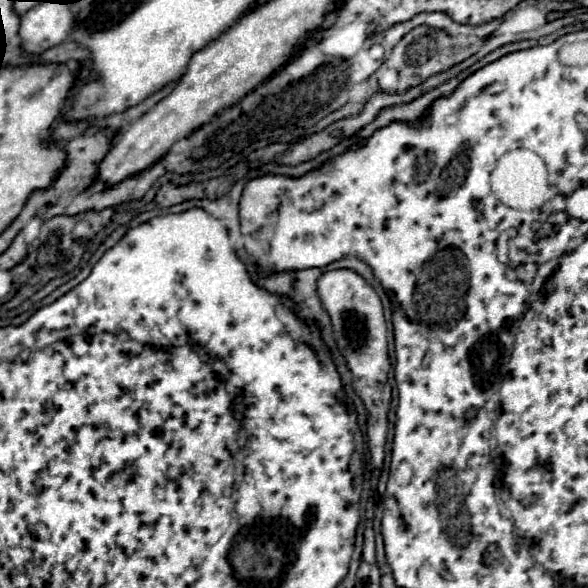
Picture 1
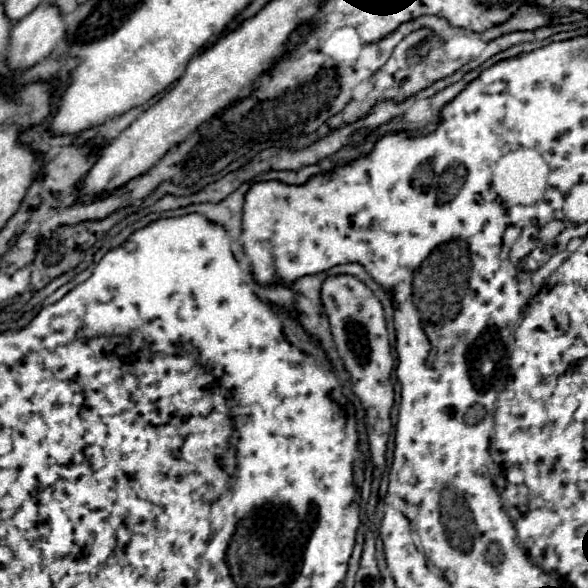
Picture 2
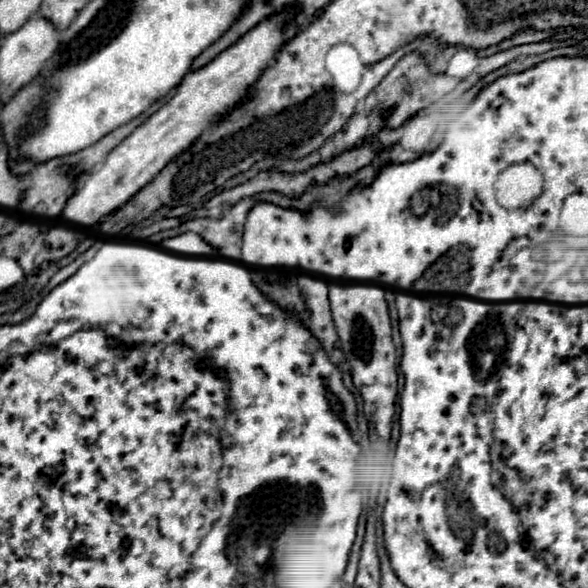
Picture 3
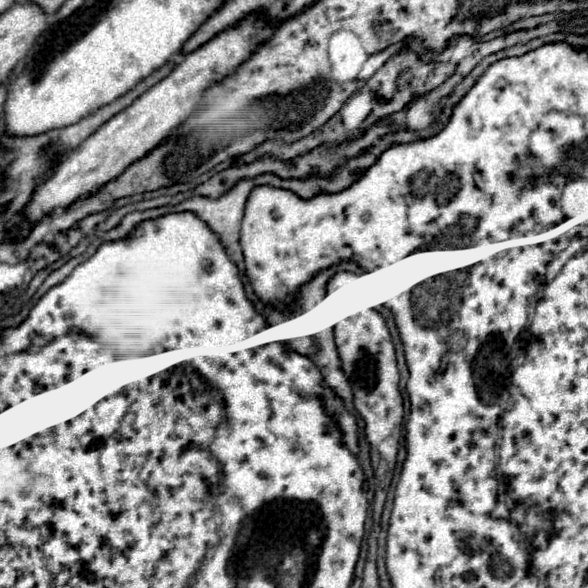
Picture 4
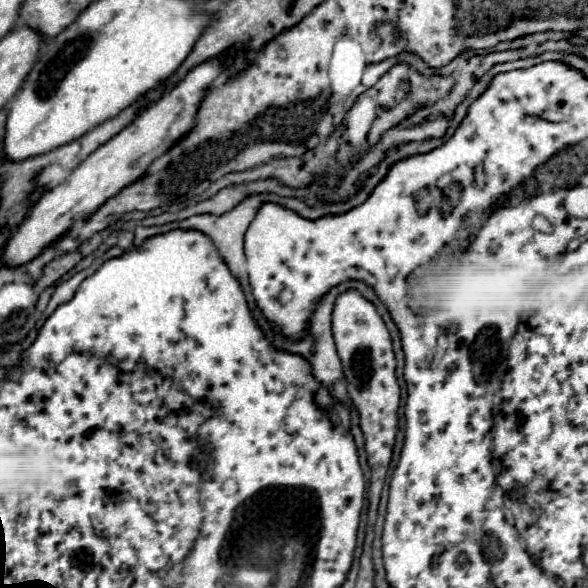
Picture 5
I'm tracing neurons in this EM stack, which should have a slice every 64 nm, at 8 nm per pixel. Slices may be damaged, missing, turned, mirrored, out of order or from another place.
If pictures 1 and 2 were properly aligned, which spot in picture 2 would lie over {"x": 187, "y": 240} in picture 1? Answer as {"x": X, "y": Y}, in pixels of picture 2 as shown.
{"x": 187, "y": 240}

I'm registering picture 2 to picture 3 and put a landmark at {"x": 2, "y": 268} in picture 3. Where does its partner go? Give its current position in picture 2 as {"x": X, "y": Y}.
{"x": 0, "y": 286}

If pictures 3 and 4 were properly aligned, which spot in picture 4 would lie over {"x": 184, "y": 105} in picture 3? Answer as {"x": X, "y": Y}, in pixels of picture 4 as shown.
{"x": 180, "y": 81}

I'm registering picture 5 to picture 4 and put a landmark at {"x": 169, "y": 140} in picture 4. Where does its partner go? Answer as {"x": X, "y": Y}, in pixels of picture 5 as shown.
{"x": 174, "y": 153}

